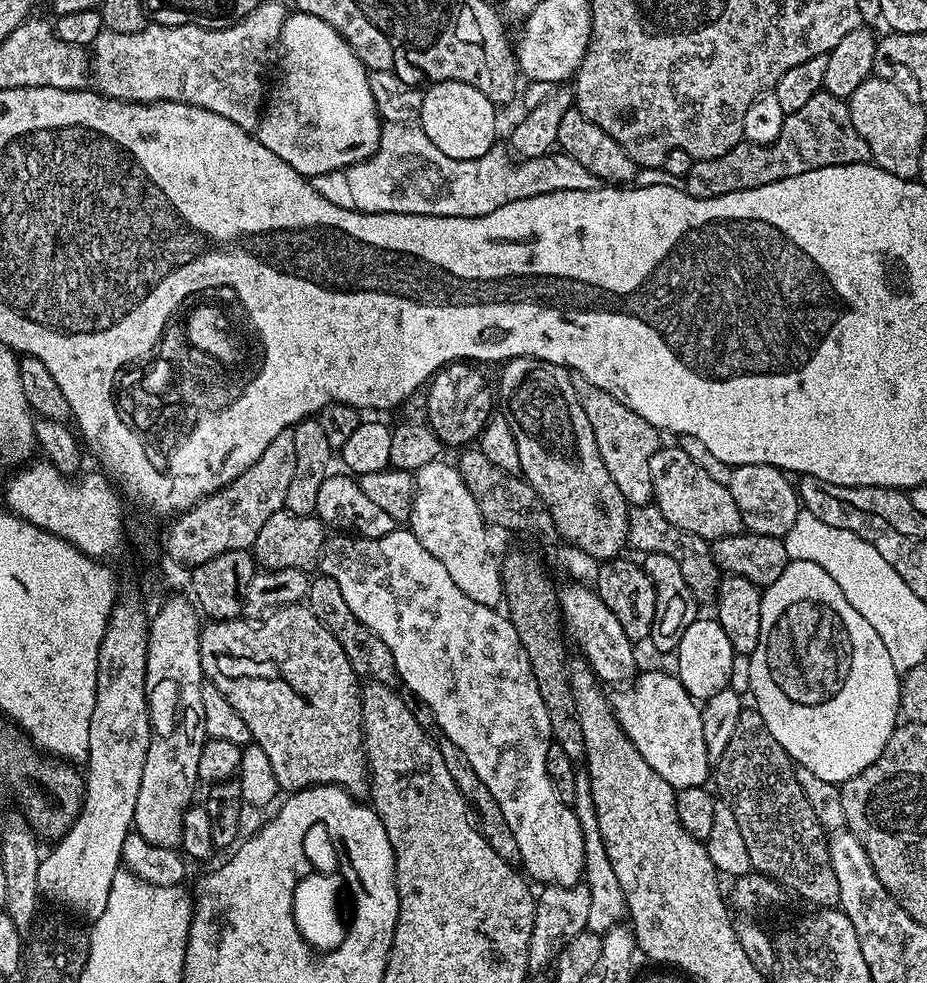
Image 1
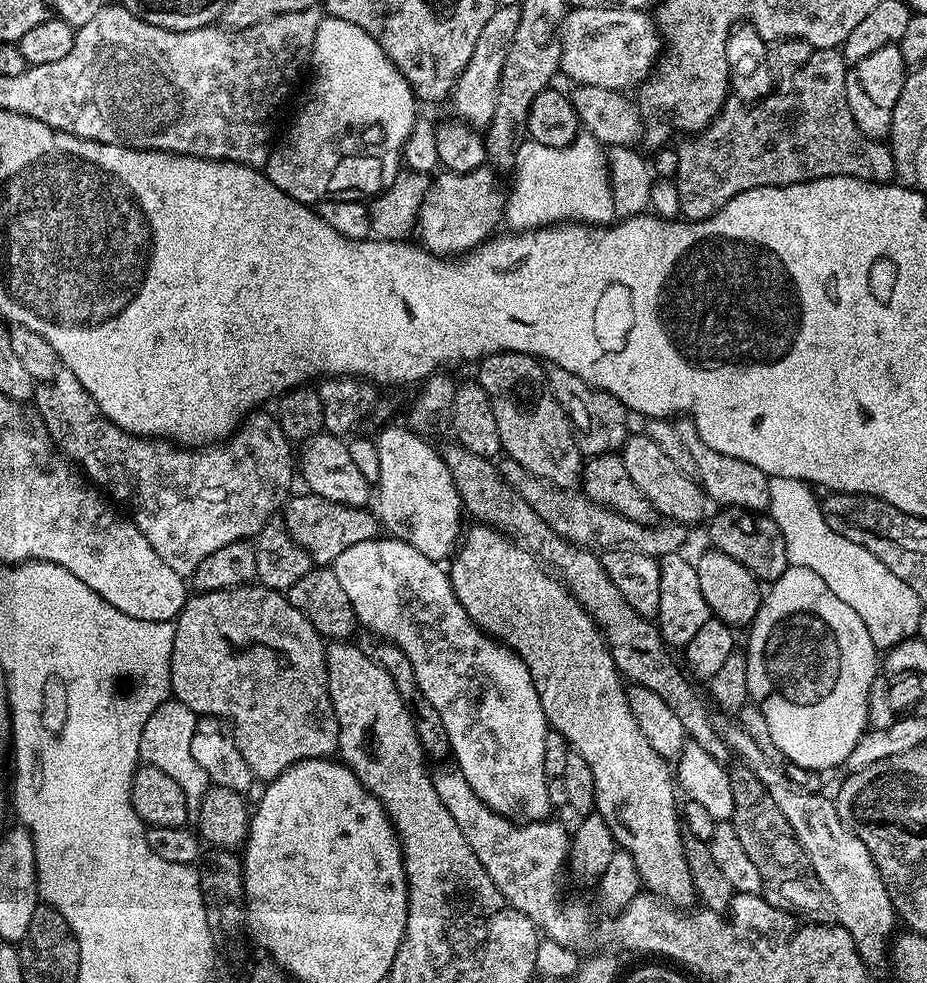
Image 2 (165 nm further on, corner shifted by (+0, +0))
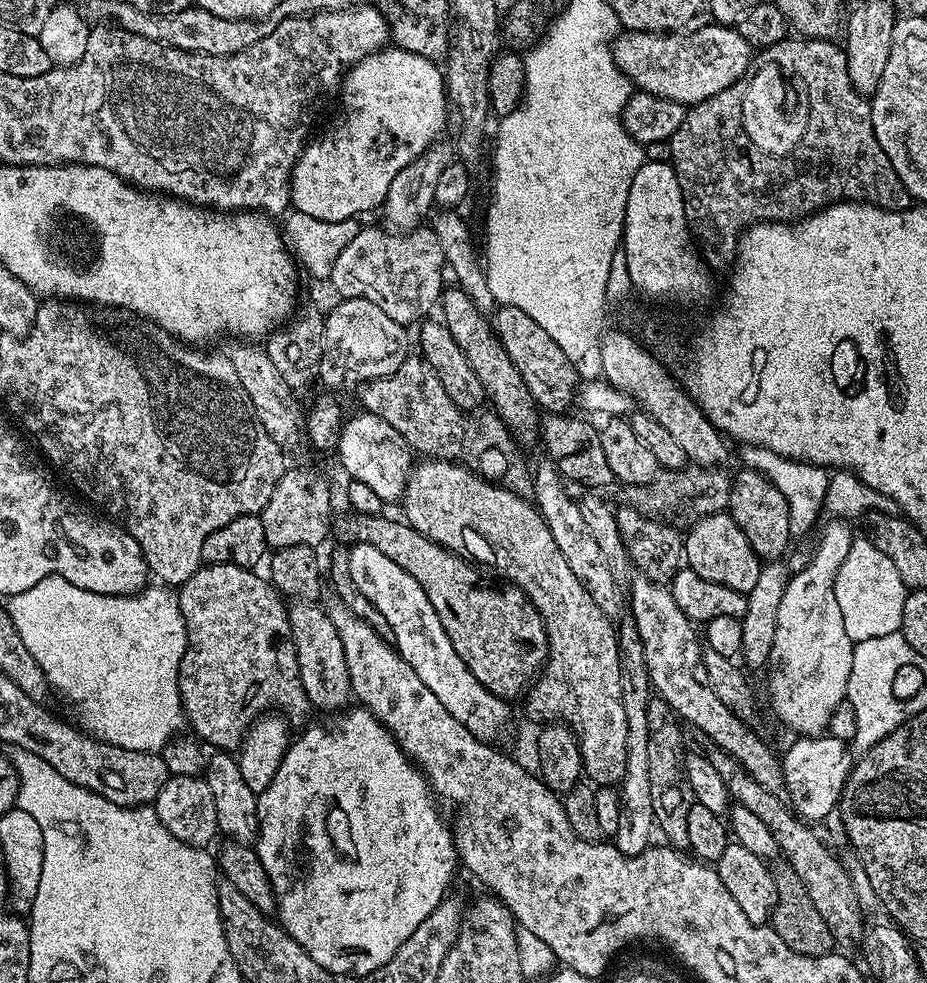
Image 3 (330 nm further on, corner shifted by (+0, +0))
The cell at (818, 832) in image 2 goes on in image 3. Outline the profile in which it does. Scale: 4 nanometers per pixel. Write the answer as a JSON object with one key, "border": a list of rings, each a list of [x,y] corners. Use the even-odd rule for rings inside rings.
{"border":[[[636,574],[630,581],[631,588],[630,619],[635,622],[644,643],[646,670],[652,679],[655,695],[665,700],[685,725],[693,724],[712,739],[715,747],[729,752],[752,775],[754,782],[758,782],[758,786],[766,786],[766,790],[779,793],[784,786],[781,757],[768,749],[766,741],[748,732],[747,726],[740,721],[743,719],[724,705],[711,688],[697,625],[682,612],[665,585],[655,584]]]}

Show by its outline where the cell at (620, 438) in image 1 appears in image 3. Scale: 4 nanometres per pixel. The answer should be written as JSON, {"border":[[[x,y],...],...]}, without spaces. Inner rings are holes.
{"border":[[[514,306],[497,307],[490,323],[500,338],[500,344],[510,354],[510,360],[518,366],[518,372],[537,405],[548,414],[571,409],[568,407],[574,404],[578,392],[578,373],[570,358],[562,354],[562,346],[558,346],[558,342],[554,342],[554,338],[550,338],[534,318],[530,318],[530,314],[522,314],[522,310]]]}

